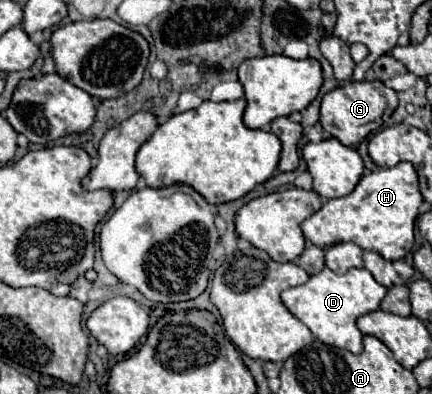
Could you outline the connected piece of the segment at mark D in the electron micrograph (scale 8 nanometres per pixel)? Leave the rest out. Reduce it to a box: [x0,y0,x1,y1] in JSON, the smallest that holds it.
[282,267,388,353]

